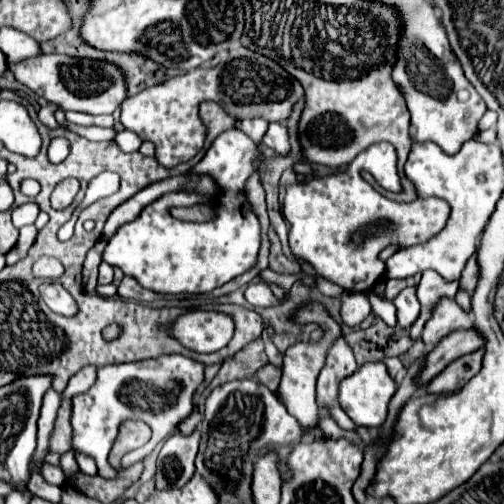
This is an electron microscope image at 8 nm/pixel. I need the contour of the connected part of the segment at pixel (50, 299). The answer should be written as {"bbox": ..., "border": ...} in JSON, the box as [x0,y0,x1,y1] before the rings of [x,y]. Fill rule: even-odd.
{"bbox":[40,282,78,318],"border":[[[46,282],[40,286],[40,294],[52,312],[66,316],[66,318],[78,314],[78,304],[64,286],[56,282]]]}

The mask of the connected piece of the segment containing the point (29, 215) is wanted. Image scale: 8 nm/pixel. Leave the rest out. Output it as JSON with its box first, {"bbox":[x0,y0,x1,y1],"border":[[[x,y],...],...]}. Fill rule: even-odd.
{"bbox":[12,202,40,228],"border":[[[28,202],[28,204],[24,204],[24,206],[14,208],[14,210],[12,210],[14,226],[16,226],[16,228],[22,228],[22,226],[26,226],[26,224],[34,224],[38,212],[40,212],[40,208],[38,208],[34,202]]]}

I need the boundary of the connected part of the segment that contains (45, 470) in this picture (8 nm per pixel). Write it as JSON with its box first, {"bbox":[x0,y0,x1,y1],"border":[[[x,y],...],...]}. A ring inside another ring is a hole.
{"bbox":[42,462,64,486],"border":[[[48,462],[42,464],[42,476],[44,476],[46,482],[56,484],[56,486],[62,486],[62,482],[64,482],[64,472],[62,472],[62,468],[60,468],[60,466],[52,466],[52,464],[48,464]]]}

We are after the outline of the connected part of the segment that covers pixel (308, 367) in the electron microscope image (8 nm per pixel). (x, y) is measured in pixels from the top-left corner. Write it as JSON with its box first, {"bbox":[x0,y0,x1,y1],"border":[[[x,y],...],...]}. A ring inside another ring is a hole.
{"bbox":[276,304,342,426],"border":[[[312,304],[306,306],[306,318],[312,322],[318,322],[322,326],[322,340],[318,342],[298,342],[290,346],[284,352],[284,368],[282,368],[282,380],[278,386],[276,396],[280,402],[286,406],[286,410],[302,424],[302,426],[314,426],[318,418],[318,406],[316,406],[316,378],[322,370],[322,362],[326,362],[330,346],[342,336],[342,328],[338,322],[334,322],[332,317],[326,312],[322,304]]]}

